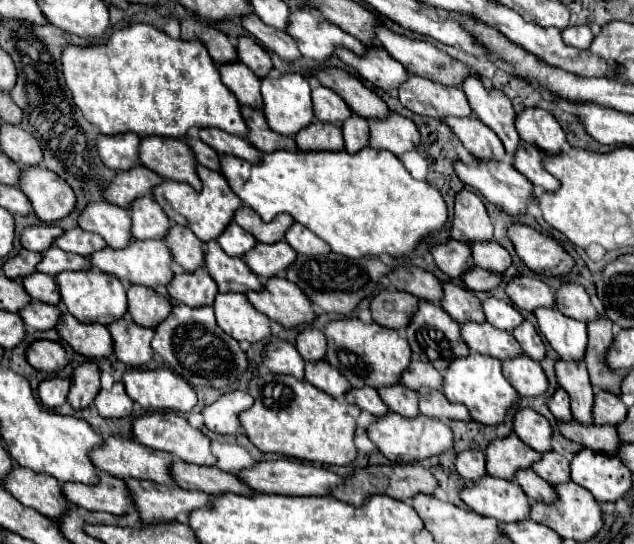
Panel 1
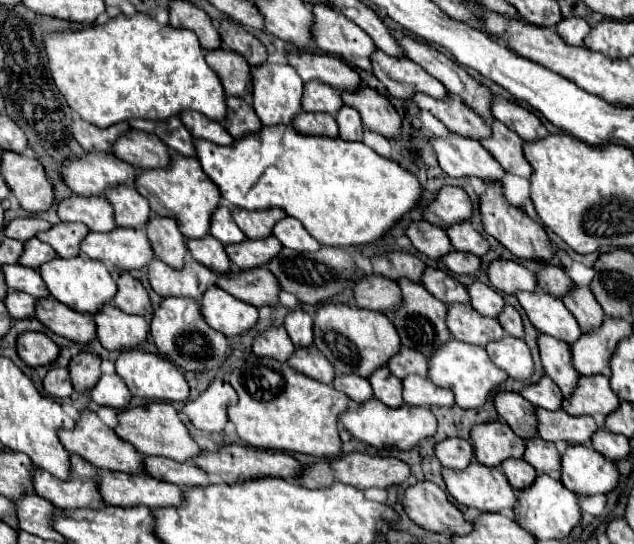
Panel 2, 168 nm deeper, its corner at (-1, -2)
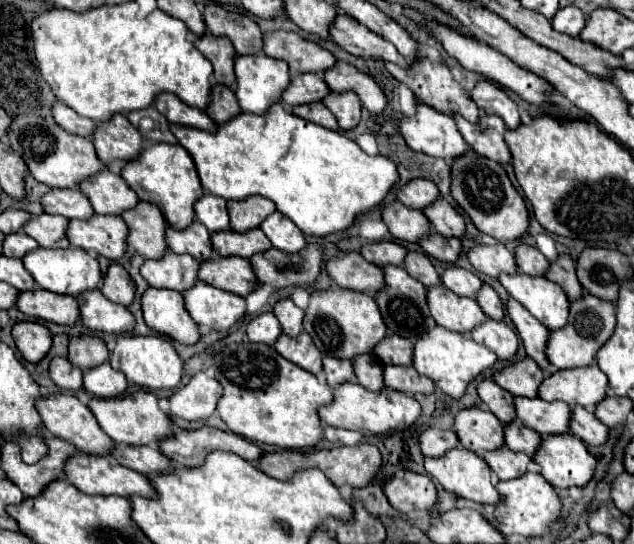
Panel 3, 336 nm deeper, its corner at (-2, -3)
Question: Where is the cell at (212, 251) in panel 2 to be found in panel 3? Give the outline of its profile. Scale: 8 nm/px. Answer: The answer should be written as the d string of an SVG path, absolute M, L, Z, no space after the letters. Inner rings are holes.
M198 220L192 222L184 230L166 230L166 242L170 244L172 252L176 254L190 254L196 260L204 262L214 256L214 250L210 246L210 232L200 224Z

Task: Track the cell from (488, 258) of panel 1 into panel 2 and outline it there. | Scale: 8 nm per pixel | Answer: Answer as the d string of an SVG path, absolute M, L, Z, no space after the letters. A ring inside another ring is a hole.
M461 221L461 223L453 223L451 227L445 229L449 241L453 243L453 247L457 251L465 251L465 253L475 253L475 255L483 255L489 251L489 243L485 241L483 235L479 235L471 223Z

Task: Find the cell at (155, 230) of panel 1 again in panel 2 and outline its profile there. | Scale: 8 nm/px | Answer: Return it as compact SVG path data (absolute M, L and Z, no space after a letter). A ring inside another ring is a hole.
M113 185L105 191L105 199L113 207L113 217L119 227L145 227L151 217L149 203L131 185Z

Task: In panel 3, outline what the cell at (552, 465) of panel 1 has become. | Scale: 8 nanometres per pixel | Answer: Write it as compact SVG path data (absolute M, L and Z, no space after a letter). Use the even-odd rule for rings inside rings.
M512 422L506 428L506 446L512 452L522 452L528 456L534 456L538 452L538 444L542 444L542 436L530 428L526 428L520 422Z

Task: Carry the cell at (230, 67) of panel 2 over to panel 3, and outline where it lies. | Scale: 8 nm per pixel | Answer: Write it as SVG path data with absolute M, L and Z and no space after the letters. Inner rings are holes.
M198 36L194 38L194 46L212 62L214 66L214 80L218 84L226 84L228 88L234 88L236 76L234 76L234 60L236 52L228 38L216 38L216 36Z

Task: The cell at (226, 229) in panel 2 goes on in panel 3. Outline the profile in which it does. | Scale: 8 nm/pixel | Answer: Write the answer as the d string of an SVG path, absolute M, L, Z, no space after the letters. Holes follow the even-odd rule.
M204 194L202 200L196 202L194 206L196 218L210 230L210 232L226 232L230 230L230 218L228 218L228 210L226 210L226 200L212 196L212 194Z

